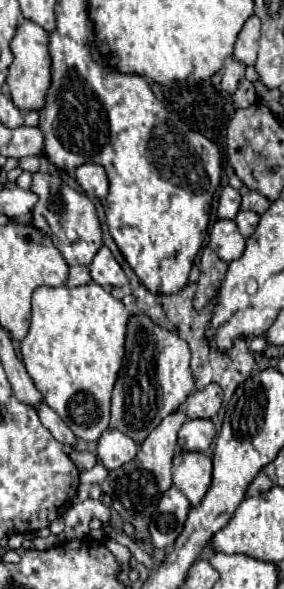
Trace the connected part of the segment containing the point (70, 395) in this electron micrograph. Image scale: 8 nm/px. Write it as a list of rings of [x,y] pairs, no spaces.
[[[89,283],[83,287],[39,287],[33,293],[33,319],[27,337],[21,341],[23,365],[33,379],[43,401],[57,411],[63,423],[83,441],[97,441],[109,427],[109,399],[117,381],[117,371],[125,355],[125,333],[131,315],[125,305],[107,293],[101,285]]]

